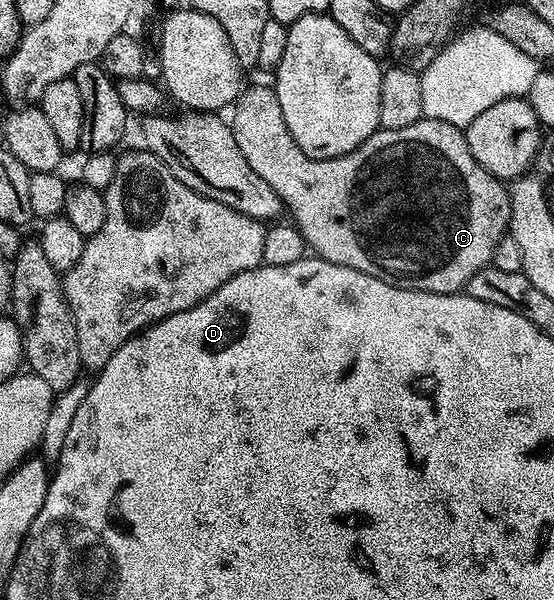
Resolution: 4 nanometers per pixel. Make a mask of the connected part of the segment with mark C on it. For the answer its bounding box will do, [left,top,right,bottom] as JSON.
[229,84,511,293]

